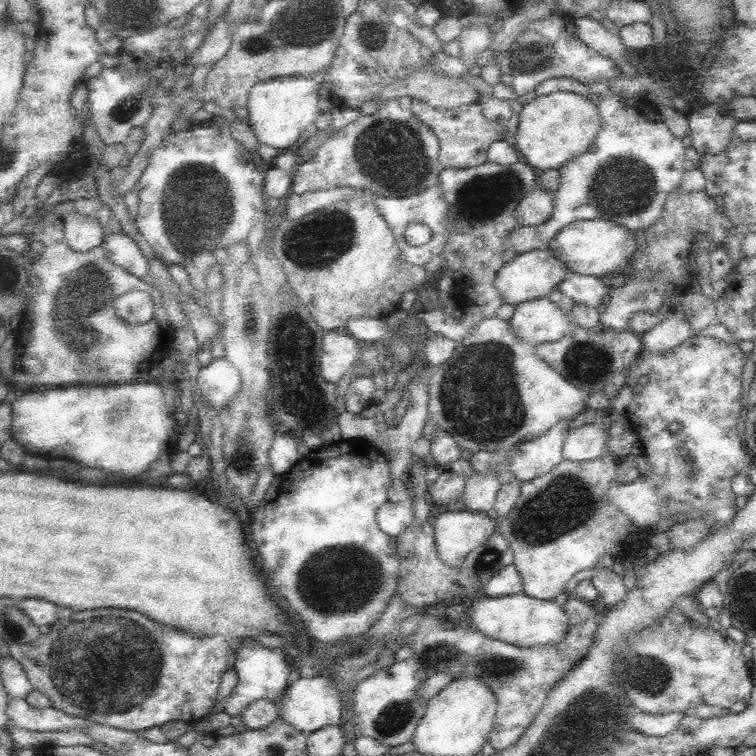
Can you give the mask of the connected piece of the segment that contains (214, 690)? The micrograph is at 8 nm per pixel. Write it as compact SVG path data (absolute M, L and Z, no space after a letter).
M96 608L95 610L86 610L86 612L73 612L78 614L76 620L64 620L60 624L60 620L52 624L52 632L41 634L36 637L36 640L26 644L20 644L16 641L10 641L7 643L10 650L10 656L17 660L25 670L26 677L31 683L34 690L42 692L42 694L48 696L52 702L51 707L64 712L72 717L80 717L93 722L100 722L102 725L110 726L112 728L129 731L132 733L143 733L148 728L163 726L169 721L184 721L188 724L193 724L210 715L218 697L218 688L221 683L224 672L229 668L233 668L234 662L236 662L236 652L230 646L224 638L216 636L216 638L196 638L192 634L184 634L184 632L178 632L174 628L164 628L162 624L156 624L152 620L148 620L146 616L140 616L138 612L128 612L128 610L112 610L112 608Z

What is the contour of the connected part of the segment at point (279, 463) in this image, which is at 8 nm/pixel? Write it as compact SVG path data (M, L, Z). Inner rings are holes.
M288 435L276 436L268 452L269 466L275 474L286 474L297 463L303 451L299 440Z

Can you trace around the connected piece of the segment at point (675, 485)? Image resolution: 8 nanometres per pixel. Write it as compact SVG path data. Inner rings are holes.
M691 334L687 340L684 340L682 344L672 348L672 350L666 350L664 352L658 352L655 354L654 352L649 352L645 348L643 348L638 354L638 358L634 359L634 362L631 362L626 373L626 385L630 386L633 392L633 398L630 401L627 409L625 410L625 416L630 424L631 430L636 430L640 436L640 442L644 447L644 455L647 458L648 468L646 471L640 476L648 483L651 484L655 489L656 493L658 493L658 497L662 499L659 504L660 518L665 522L675 522L678 524L680 522L684 522L686 520L694 520L694 518L701 518L707 526L709 526L709 530L711 534L716 534L720 528L724 528L724 526L728 526L732 520L734 520L734 516L736 516L736 512L738 512L739 507L736 503L736 494L731 490L732 480L734 480L734 476L737 476L740 473L745 473L748 469L748 466L751 464L751 458L744 450L744 446L742 446L742 442L740 441L740 434L738 433L738 429L736 429L736 420L738 420L738 416L740 414L740 398L742 397L742 387L741 387L741 378L742 372L744 372L744 366L746 366L747 354L745 354L740 348L739 344L733 342L724 342L719 340L718 338L713 338L705 335L697 335ZM640 376L648 376L649 382L644 384L644 386L638 383L638 378ZM671 422L678 422L680 424L680 428L677 432L670 432L668 430L668 424Z

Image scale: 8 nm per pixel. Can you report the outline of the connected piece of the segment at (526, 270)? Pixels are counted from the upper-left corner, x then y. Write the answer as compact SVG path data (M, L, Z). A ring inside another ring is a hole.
M540 248L516 254L512 262L506 263L494 278L493 287L500 293L504 303L517 305L529 300L547 298L547 296L560 285L570 274L562 260L558 260L548 248Z

